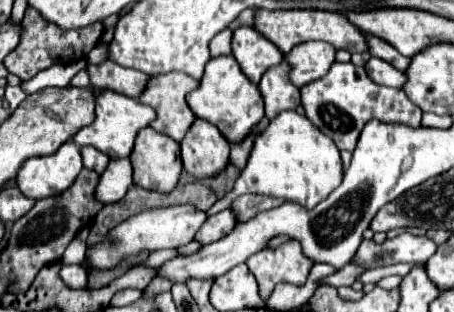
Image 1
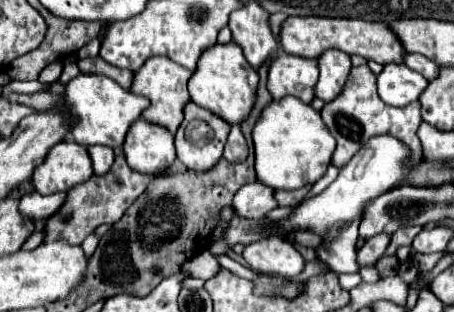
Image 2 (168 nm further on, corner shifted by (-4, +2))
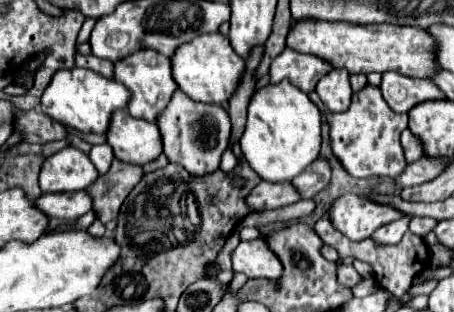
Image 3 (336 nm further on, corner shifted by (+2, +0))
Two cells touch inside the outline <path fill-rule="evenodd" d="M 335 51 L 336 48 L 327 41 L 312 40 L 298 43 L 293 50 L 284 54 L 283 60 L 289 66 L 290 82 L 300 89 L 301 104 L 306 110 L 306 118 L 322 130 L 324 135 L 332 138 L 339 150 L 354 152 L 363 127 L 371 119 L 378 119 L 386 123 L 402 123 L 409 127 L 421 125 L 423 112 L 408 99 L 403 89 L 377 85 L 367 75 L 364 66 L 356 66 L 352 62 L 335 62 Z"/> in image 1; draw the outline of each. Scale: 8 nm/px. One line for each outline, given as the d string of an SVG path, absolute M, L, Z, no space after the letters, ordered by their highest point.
M312 40L298 43L289 53L284 54L284 62L289 66L288 77L296 87L321 79L335 62L336 48L327 41Z
M334 62L324 77L299 89L306 118L332 138L339 150L354 152L363 127L371 119L409 127L421 125L423 112L408 99L403 89L377 85L367 75L364 66L352 62Z

